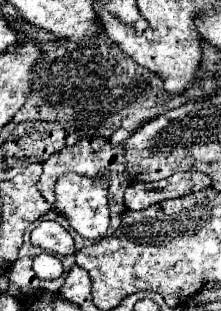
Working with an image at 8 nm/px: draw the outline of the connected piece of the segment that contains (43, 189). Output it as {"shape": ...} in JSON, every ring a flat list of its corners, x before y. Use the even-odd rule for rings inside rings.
{"shape":[[102,138,80,140,74,146,56,152,56,156,44,162,44,172,38,180,40,194,48,204,54,204,56,202,54,186,56,186,58,174,78,172,78,174,96,176,110,170,114,158,122,158,122,154,124,154,122,146,110,146]]}

